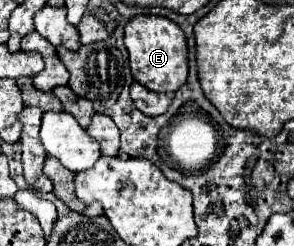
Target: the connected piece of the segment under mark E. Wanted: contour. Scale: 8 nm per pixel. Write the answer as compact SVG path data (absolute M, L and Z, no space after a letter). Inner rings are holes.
M135 16L125 26L125 46L135 82L155 92L175 92L187 80L187 42L185 32L161 16Z

